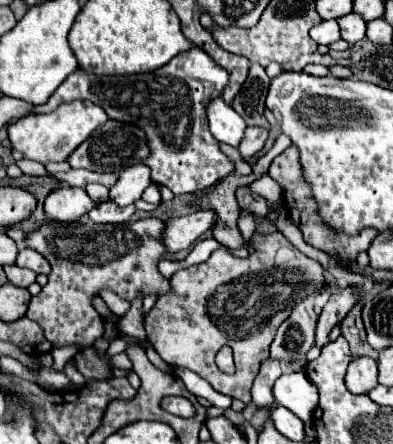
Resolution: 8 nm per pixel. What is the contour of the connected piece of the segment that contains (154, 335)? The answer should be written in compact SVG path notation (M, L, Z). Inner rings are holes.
M273 232L267 236L255 234L251 238L251 246L255 250L247 258L235 258L225 246L221 246L209 256L207 262L177 270L169 280L169 292L159 296L157 304L145 318L147 338L167 364L183 366L197 372L217 392L243 400L245 404L251 402L251 384L261 368L261 362L269 356L269 346L281 322L285 322L291 316L293 308L303 298L307 298L309 294L317 294L327 286L325 268L319 262L301 254L281 232ZM221 346L229 346L233 350L233 376L219 372L215 364L215 354L221 350Z

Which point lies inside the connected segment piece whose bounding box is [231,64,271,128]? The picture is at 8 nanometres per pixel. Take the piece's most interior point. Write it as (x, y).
(250, 101)

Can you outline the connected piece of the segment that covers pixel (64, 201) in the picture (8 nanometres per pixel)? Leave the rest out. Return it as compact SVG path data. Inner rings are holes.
M57 188L45 200L45 214L57 222L75 222L87 214L95 202L89 198L85 188Z

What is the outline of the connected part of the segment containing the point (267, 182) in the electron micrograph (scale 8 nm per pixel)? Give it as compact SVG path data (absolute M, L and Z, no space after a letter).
M268 174L264 175L263 178L259 178L259 180L255 180L255 182L251 182L249 188L255 194L263 196L265 200L269 200L269 202L275 202L275 204L282 203L283 190Z

